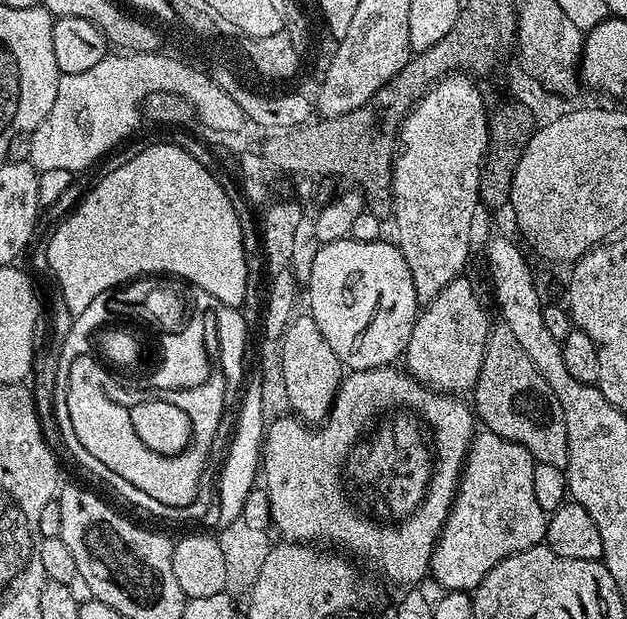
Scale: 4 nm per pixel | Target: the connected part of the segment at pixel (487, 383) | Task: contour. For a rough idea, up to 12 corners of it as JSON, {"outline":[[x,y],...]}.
{"outline":[[494,325],[471,391],[484,429],[565,468],[562,405]]}

